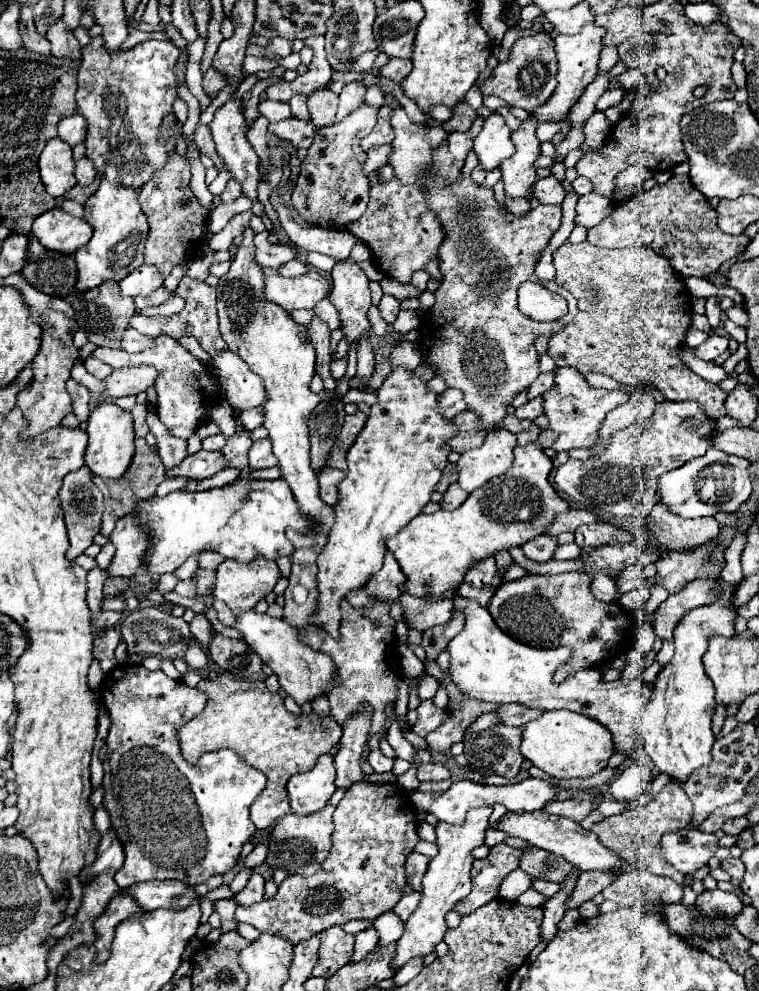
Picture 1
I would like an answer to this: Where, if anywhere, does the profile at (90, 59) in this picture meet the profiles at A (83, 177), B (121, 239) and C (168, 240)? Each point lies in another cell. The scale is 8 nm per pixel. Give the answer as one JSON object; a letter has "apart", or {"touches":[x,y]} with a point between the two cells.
{"A":{"touches":[94,164]},"B":{"touches":[121,183]},"C":{"touches":[162,146]}}

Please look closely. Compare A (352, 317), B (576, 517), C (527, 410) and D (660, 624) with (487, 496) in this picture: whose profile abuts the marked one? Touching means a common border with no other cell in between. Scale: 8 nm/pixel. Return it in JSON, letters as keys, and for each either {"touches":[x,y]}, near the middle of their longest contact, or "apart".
{"A":"apart","B":{"touches":[553,518]},"C":"apart","D":"apart"}

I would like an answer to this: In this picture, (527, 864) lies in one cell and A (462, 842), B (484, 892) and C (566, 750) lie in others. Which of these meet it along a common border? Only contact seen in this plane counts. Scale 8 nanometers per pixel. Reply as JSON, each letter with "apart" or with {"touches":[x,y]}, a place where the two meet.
{"A":"apart","B":{"touches":[520,858]},"C":"apart"}

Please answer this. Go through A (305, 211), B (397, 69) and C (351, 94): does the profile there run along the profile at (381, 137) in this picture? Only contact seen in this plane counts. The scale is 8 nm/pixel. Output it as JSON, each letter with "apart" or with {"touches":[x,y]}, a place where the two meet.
{"A":{"touches":[368,133]},"B":"apart","C":"apart"}

